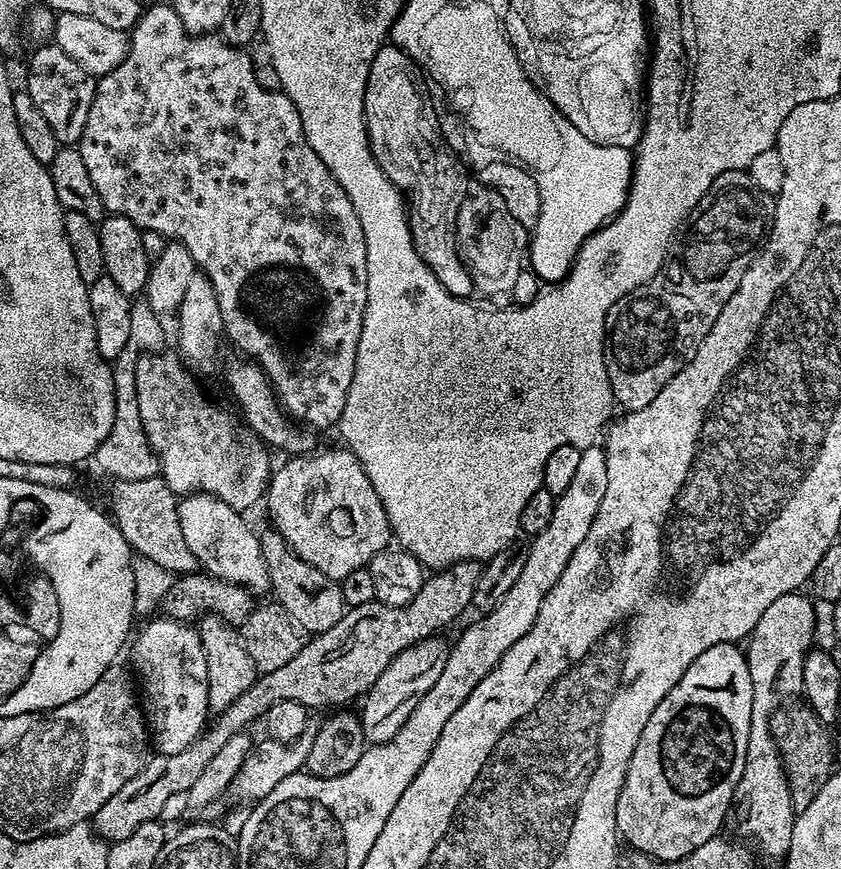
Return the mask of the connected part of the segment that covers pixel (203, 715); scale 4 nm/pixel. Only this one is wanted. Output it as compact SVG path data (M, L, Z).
M149 619L149 624L140 633L137 631L131 641L131 667L138 681L142 711L155 751L159 754L178 754L178 750L186 750L186 746L202 735L210 720L206 654L202 654L199 631L191 623L154 619Z

